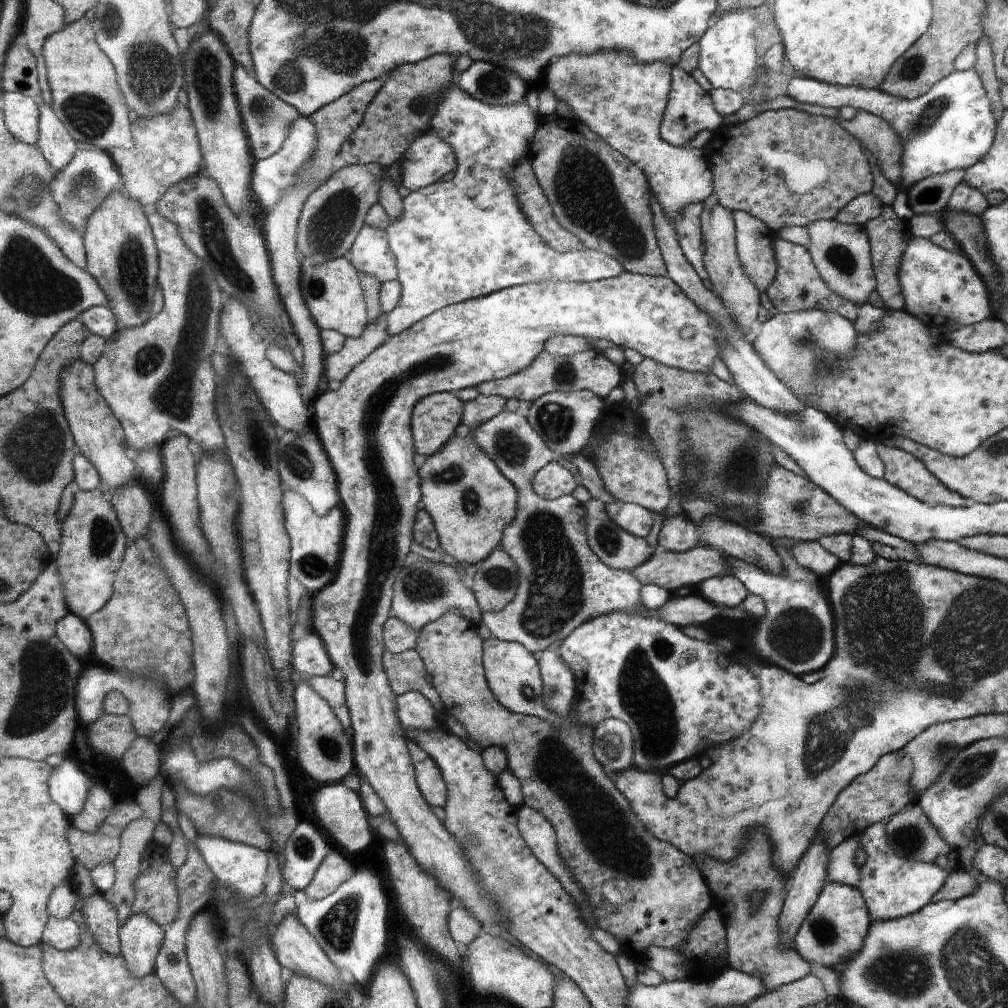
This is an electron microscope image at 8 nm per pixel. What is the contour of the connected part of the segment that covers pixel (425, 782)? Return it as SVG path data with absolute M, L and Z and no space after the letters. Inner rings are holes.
M408 740L408 748L414 759L415 778L423 797L430 806L444 808L447 802L447 783L438 763L414 741Z

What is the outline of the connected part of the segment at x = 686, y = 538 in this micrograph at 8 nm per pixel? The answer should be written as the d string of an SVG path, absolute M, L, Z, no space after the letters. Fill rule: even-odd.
M683 513L669 520L664 518L664 525L657 540L659 550L681 553L700 543L698 530Z

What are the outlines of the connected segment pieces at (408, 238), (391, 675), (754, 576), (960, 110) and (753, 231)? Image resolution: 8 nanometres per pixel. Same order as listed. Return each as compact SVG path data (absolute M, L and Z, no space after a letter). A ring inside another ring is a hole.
M452 84L448 91L443 91L437 107L439 110L431 119L429 130L438 133L439 136L445 140L444 142L448 142L448 144L452 146L457 162L457 175L450 181L440 180L435 186L426 186L424 189L410 191L408 196L403 198L403 209L399 219L391 221L387 226L387 241L391 246L392 252L395 254L399 271L397 282L403 286L399 304L396 305L394 310L387 313L387 331L389 332L389 336L393 337L395 334L402 333L403 330L410 329L415 322L422 321L423 318L430 316L437 310L443 309L445 306L461 303L470 299L485 297L494 292L498 292L499 290L507 289L508 286L530 284L530 282L536 283L538 281L589 283L592 281L599 281L600 279L615 277L624 272L623 266L614 257L608 256L600 251L588 248L587 250L582 251L557 251L536 232L536 228L532 227L532 224L530 224L528 218L526 218L526 214L523 214L519 198L516 196L516 190L514 190L514 186L512 186L512 182L510 182L510 174L522 164L522 160L529 159L531 145L532 142L535 141L535 134L541 119L537 117L534 110L531 110L524 103L505 106L488 105L467 96L458 86L456 86L456 84Z
M416 649L405 650L403 653L393 653L385 650L383 666L388 674L389 682L396 696L408 691L418 691L437 705L439 695L426 680L425 664Z
M728 557L725 560L731 569L732 576L740 579L750 593L757 594L765 601L765 617L760 618L760 624L753 635L754 642L758 644L758 650L762 656L766 656L767 664L776 665L780 669L802 677L806 674L824 669L834 651L834 622L832 608L828 598L820 592L819 586L806 581L795 581L791 578L777 577L776 575L761 571L756 565L748 564L736 557Z
M972 69L951 73L932 89L916 99L898 99L879 88L840 88L840 86L810 80L800 76L792 78L788 97L800 103L820 105L827 108L853 107L871 113L887 121L902 142L900 170L902 191L927 177L968 169L976 165L990 151L995 141L994 104L990 100L979 75Z
M734 211L733 216L738 258L756 288L766 292L776 272L771 242L777 232L746 212Z

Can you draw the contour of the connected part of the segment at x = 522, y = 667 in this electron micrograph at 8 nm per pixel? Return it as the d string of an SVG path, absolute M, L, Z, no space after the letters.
M490 638L484 642L484 667L487 683L495 698L504 707L522 715L544 718L548 722L560 724L562 718L551 713L543 704L542 672L539 671L539 662L526 647L520 643Z

